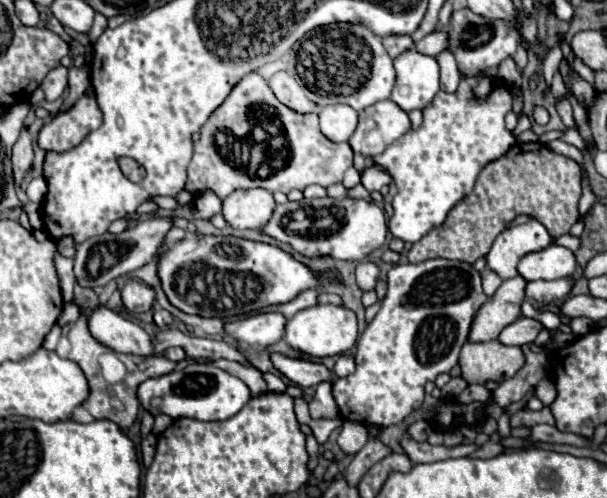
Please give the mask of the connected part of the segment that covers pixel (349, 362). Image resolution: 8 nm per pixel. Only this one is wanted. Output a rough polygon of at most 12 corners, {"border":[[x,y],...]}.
{"border":[[351,354],[339,356],[333,372],[339,378],[355,372],[355,358]]}

